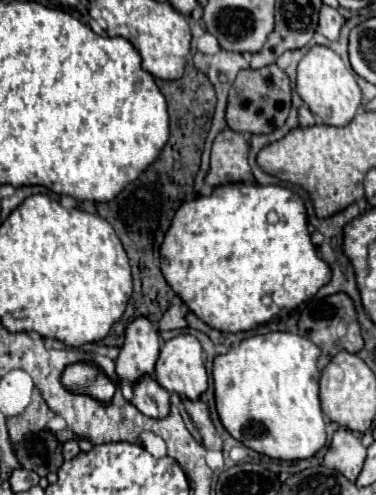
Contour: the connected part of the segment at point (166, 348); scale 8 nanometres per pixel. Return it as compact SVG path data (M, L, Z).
M178 335L178 337L166 341L162 345L160 357L156 361L154 379L168 393L178 393L182 399L198 401L200 395L208 387L208 375L206 375L206 367L204 367L204 361L202 361L202 347L200 347L198 339L192 337L192 335Z

